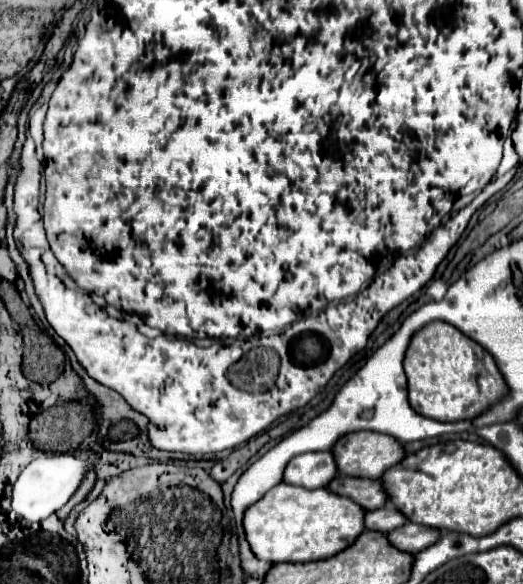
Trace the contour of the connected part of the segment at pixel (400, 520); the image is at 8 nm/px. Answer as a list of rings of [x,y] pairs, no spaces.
[[[391,503],[381,507],[381,509],[367,511],[367,515],[365,515],[365,529],[373,529],[373,531],[389,533],[405,523],[407,523],[407,517]]]

